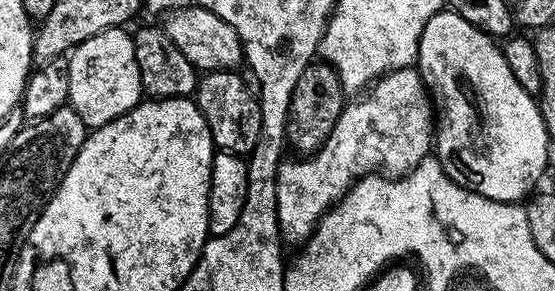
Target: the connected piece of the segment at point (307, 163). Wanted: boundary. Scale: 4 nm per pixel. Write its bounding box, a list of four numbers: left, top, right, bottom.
[276,69,434,247]

